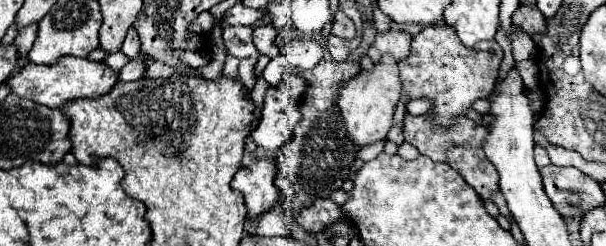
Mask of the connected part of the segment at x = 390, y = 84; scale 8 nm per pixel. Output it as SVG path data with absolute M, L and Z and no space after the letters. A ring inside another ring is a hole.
M391 55L381 57L381 61L373 65L373 69L361 71L359 75L351 77L341 87L337 103L339 103L341 115L345 117L345 127L353 143L357 143L359 147L365 147L385 139L387 131L391 129L395 105L399 99L401 99L401 79L399 79L397 61Z

